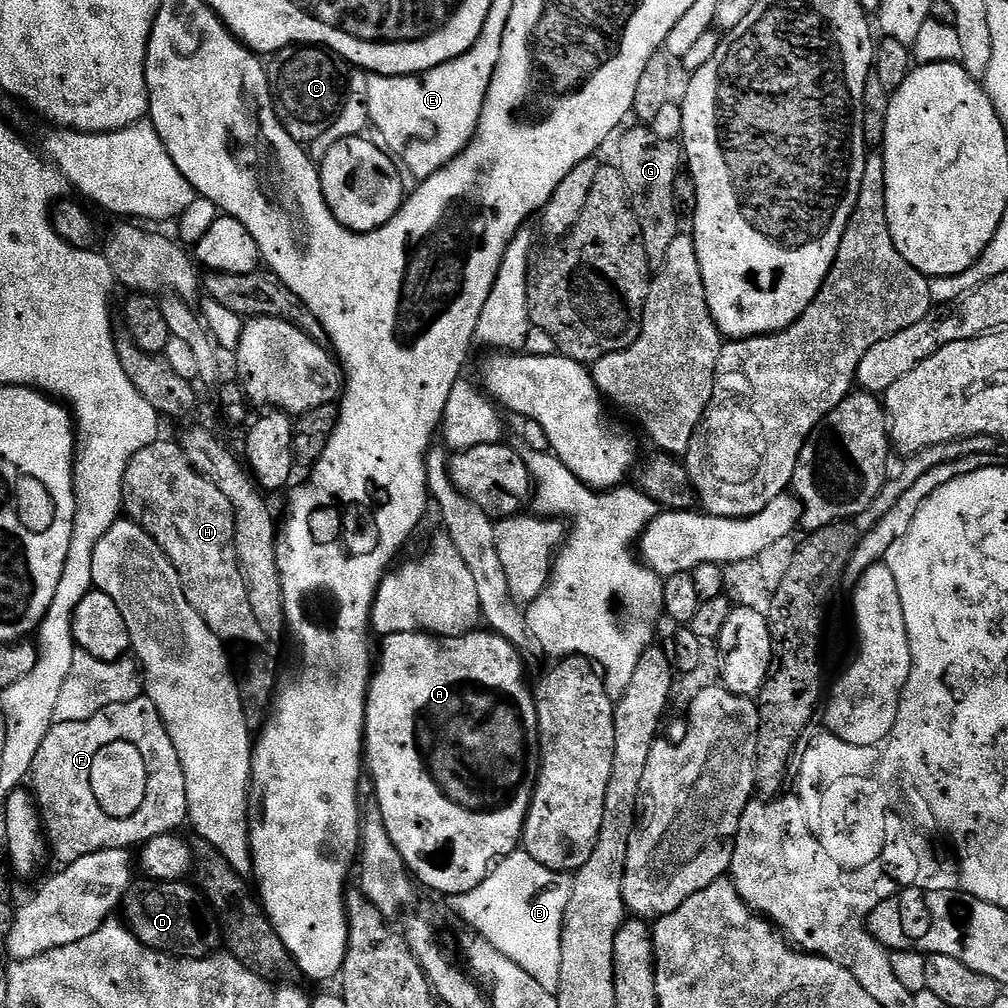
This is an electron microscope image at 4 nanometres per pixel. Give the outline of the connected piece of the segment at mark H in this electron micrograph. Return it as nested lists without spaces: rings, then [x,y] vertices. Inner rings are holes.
[[[157,439],[155,444],[146,446],[146,450],[138,450],[138,454],[134,454],[134,458],[128,463],[124,479],[127,515],[141,524],[172,559],[180,581],[184,583],[184,592],[189,602],[216,636],[225,642],[241,640],[244,644],[260,644],[266,640],[266,634],[258,618],[254,616],[248,583],[244,580],[240,561],[236,559],[236,511],[232,508],[230,498],[226,498],[217,484],[206,479],[191,464],[179,443],[171,444],[164,439]]]

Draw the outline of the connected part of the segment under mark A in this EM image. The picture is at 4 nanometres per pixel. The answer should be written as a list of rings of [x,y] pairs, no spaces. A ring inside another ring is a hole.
[[[473,630],[463,636],[434,636],[426,632],[393,632],[385,635],[384,649],[378,652],[378,670],[373,671],[372,679],[368,686],[368,714],[366,717],[366,768],[372,771],[372,780],[376,783],[375,803],[380,806],[380,813],[384,819],[386,830],[390,834],[390,840],[394,842],[394,846],[398,850],[398,854],[402,854],[404,863],[408,866],[408,871],[421,885],[425,884],[432,892],[441,892],[444,896],[452,896],[451,898],[463,897],[464,893],[474,890],[488,877],[494,865],[503,860],[504,857],[512,855],[517,851],[518,845],[521,843],[524,835],[524,823],[528,817],[528,811],[532,805],[532,795],[536,789],[536,777],[540,775],[540,716],[536,712],[536,698],[533,689],[528,689],[528,680],[524,677],[524,660],[520,657],[521,649],[513,644],[511,640],[500,636],[497,632],[491,630]]]

